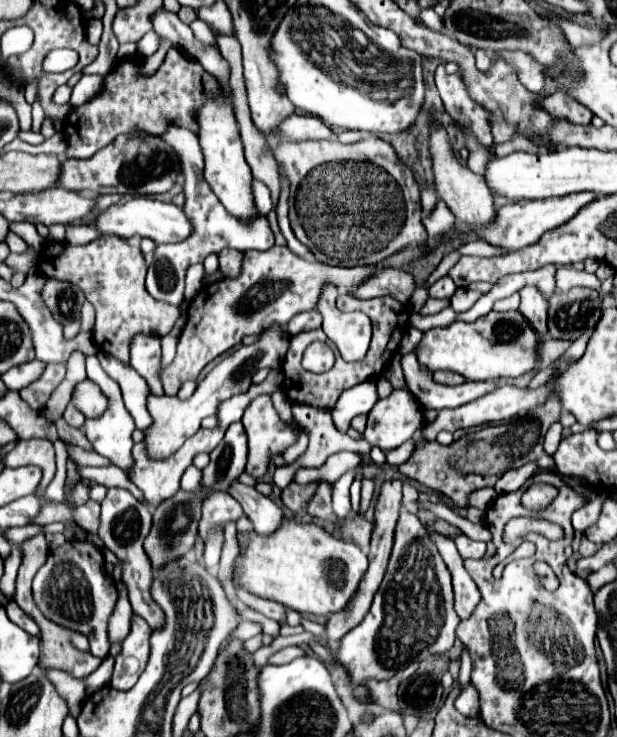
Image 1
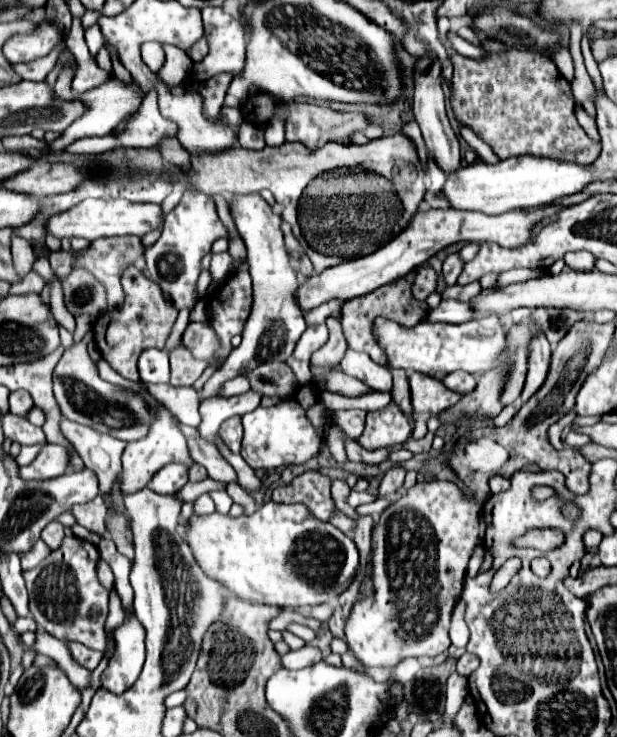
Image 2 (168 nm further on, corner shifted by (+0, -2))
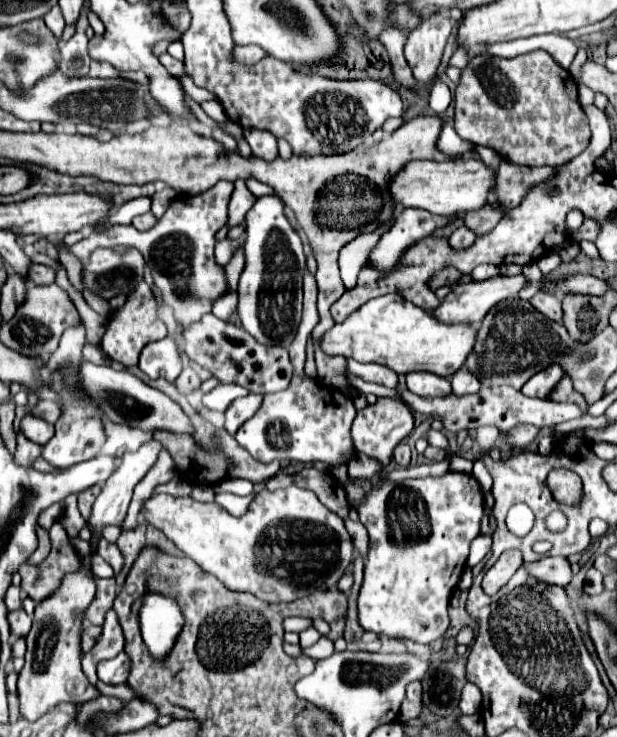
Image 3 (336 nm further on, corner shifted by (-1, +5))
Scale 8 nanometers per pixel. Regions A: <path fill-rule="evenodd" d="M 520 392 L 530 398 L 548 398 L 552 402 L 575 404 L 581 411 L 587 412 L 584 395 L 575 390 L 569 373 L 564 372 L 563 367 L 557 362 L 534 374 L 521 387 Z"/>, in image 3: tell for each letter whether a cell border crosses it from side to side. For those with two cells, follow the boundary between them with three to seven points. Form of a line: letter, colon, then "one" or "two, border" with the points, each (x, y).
A: two, border (565, 372), (550, 390), (547, 397)

